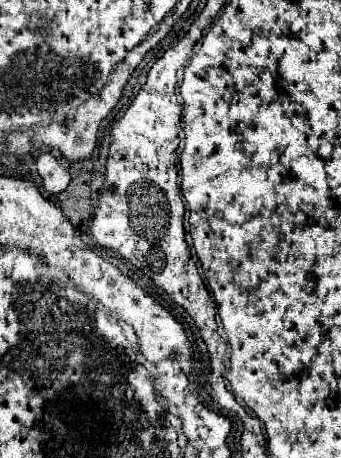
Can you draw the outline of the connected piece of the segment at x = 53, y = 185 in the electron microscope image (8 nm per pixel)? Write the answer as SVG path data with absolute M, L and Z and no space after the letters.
M40 154L36 158L36 170L38 170L44 190L48 194L58 194L58 192L66 190L66 186L70 182L70 174L58 158L54 158L52 154Z

